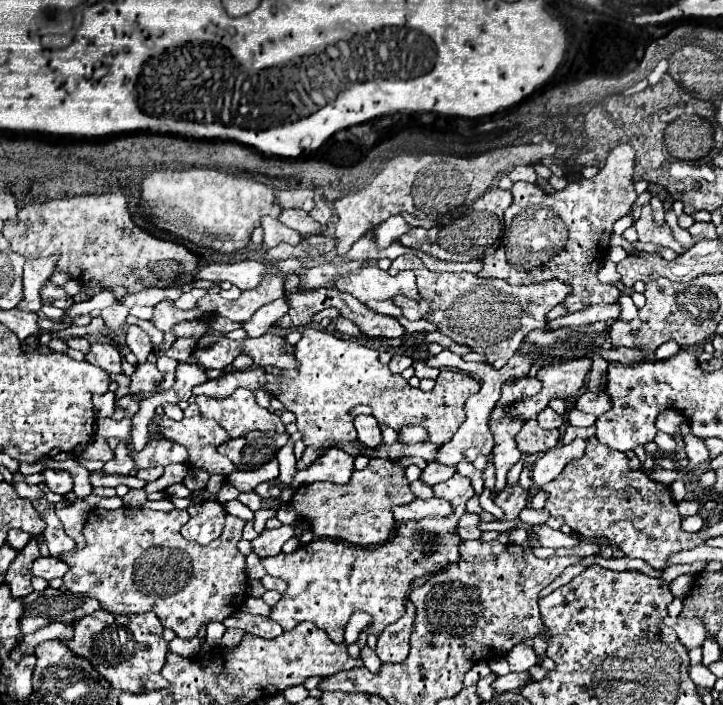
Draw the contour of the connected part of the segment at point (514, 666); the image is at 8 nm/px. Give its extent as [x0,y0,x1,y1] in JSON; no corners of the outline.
[507,644,537,672]

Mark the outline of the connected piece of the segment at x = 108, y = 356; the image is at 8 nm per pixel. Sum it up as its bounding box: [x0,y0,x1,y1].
[85,344,123,374]

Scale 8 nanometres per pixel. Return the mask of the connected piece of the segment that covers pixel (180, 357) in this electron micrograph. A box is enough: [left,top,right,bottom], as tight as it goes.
[153,338,197,362]

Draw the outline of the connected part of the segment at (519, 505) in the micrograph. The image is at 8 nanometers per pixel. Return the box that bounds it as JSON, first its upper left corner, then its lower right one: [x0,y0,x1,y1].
[495,484,527,522]

